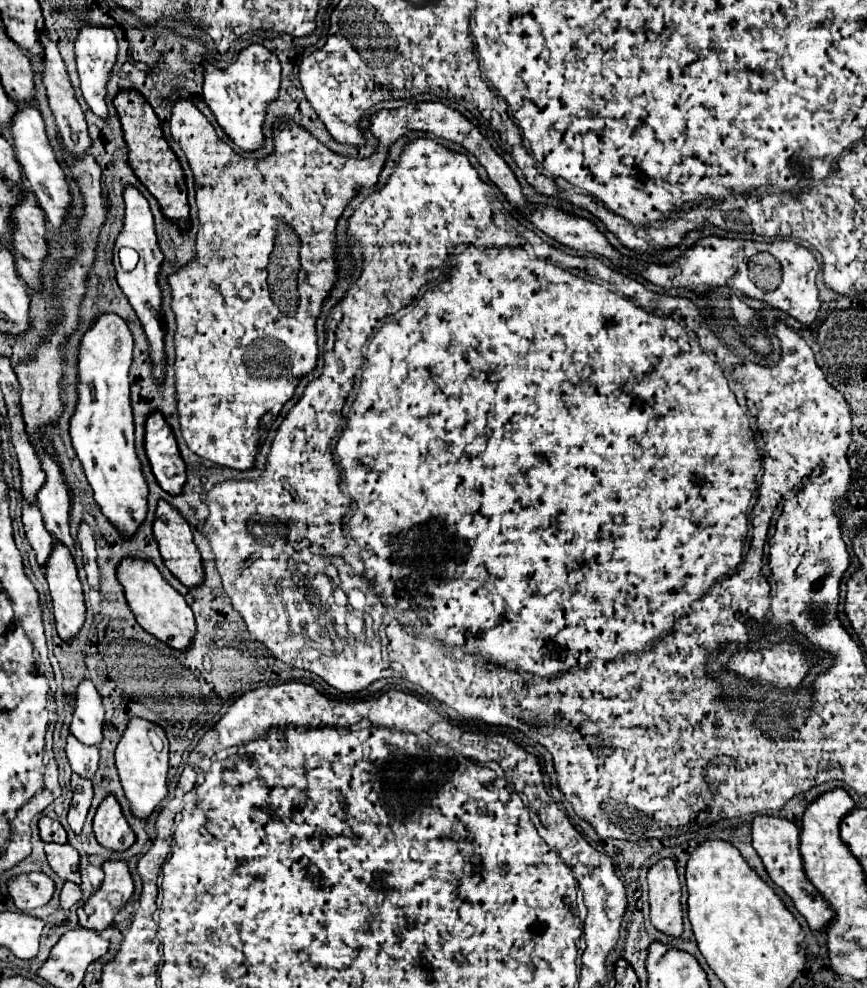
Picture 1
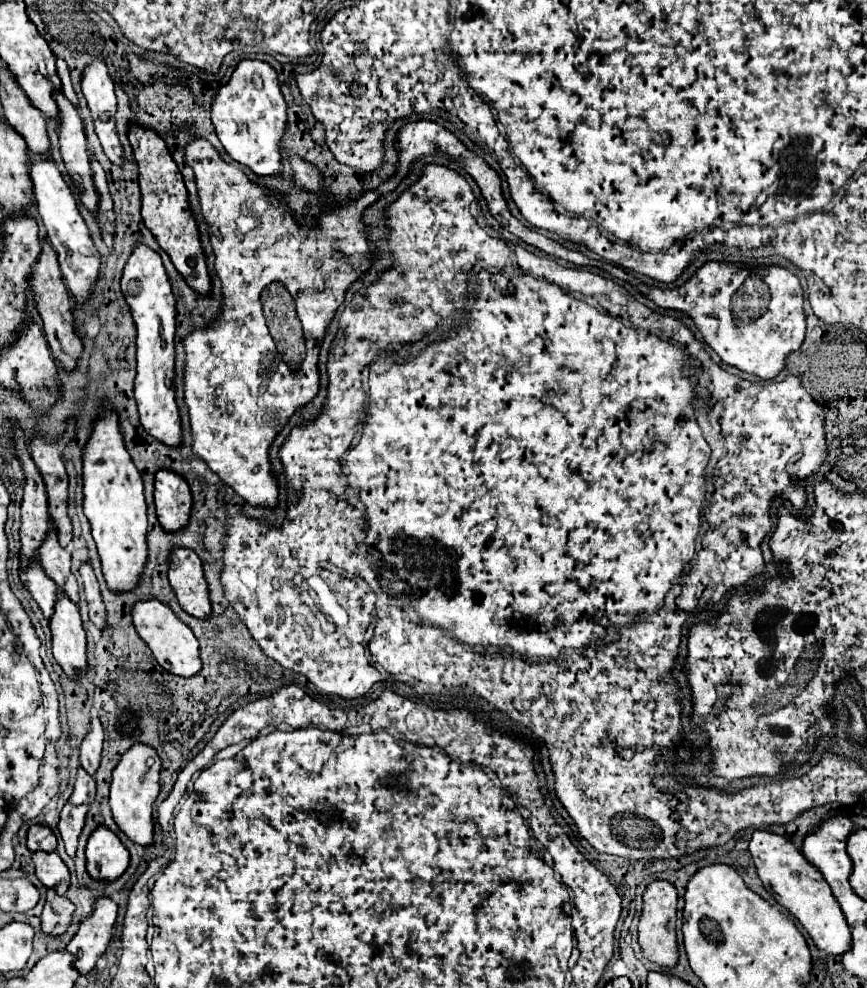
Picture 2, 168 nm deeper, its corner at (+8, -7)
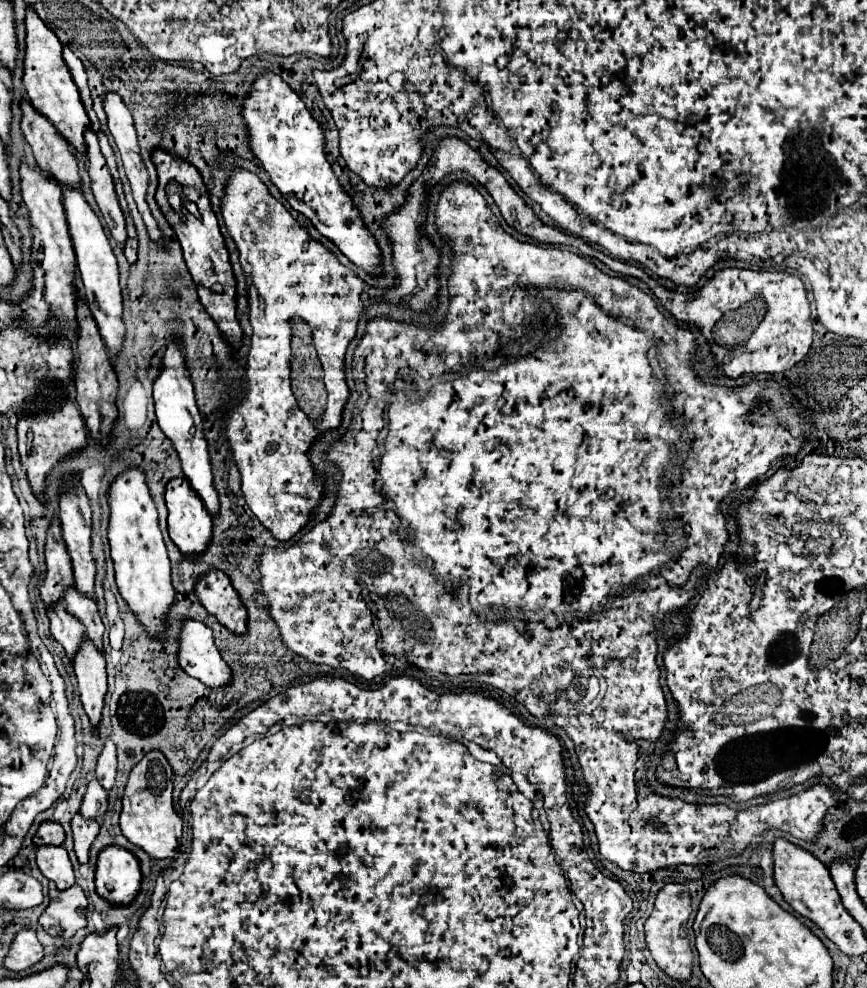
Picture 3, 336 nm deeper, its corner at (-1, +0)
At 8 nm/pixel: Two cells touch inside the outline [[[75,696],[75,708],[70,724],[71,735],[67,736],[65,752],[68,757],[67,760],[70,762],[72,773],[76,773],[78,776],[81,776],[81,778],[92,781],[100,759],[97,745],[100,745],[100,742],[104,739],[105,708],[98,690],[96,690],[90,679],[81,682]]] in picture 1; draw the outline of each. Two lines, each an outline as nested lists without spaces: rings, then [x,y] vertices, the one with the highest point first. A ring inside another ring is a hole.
[[[90,679],[83,680],[75,696],[71,735],[87,746],[100,745],[104,739],[105,708],[98,690]]]
[[[74,735],[67,737],[65,752],[68,757],[67,760],[70,762],[72,773],[92,781],[99,765],[99,749],[97,746],[82,744]]]

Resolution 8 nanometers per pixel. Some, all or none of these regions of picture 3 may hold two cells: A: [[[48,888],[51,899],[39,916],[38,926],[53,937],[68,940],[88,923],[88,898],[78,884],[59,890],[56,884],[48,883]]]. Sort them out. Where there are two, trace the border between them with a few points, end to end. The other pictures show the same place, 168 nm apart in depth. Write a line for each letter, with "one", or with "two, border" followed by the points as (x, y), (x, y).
A: one

